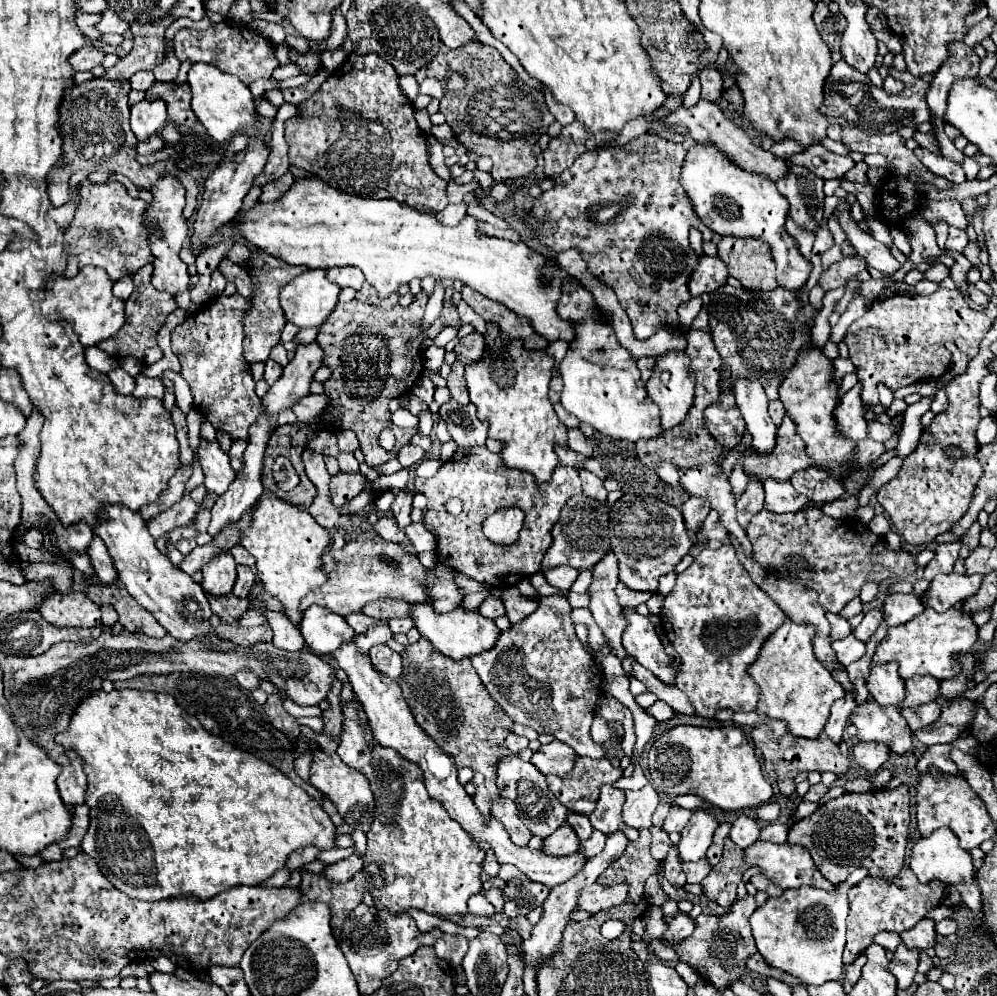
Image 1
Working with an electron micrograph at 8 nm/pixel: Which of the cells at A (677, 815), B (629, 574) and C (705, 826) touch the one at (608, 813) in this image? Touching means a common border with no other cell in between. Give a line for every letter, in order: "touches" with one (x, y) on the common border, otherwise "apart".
A: apart
B: apart
C: apart

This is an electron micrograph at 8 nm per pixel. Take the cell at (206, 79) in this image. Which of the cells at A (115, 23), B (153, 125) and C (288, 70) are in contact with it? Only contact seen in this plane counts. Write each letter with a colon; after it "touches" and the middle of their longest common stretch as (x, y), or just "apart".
A: apart
B: apart
C: apart

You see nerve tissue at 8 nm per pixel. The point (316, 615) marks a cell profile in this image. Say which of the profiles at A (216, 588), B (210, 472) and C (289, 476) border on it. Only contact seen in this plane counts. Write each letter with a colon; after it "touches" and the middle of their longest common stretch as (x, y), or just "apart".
A: apart
B: apart
C: apart

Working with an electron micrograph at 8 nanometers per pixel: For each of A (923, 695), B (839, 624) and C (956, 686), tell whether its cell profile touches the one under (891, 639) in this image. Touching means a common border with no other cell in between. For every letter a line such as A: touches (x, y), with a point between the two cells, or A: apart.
A: touches (924, 675)
B: apart
C: touches (951, 677)

